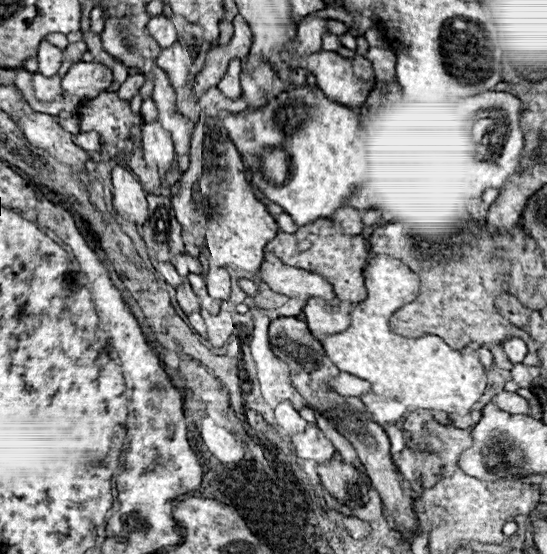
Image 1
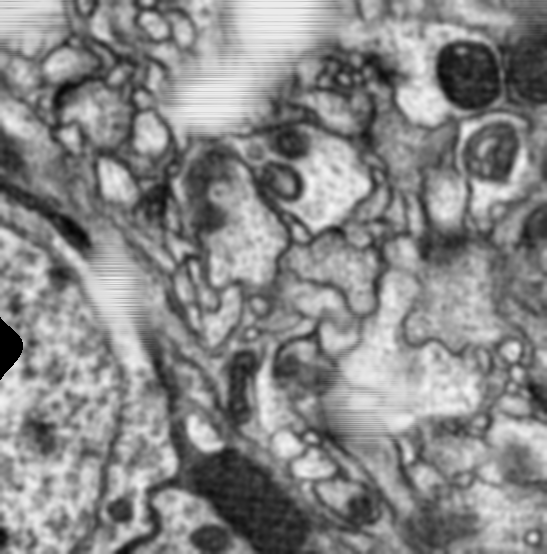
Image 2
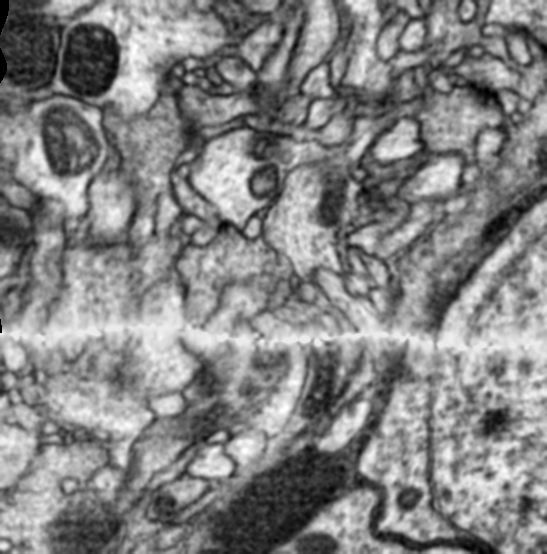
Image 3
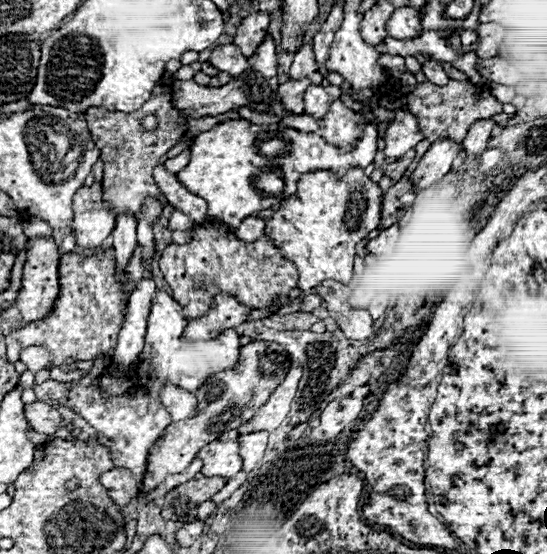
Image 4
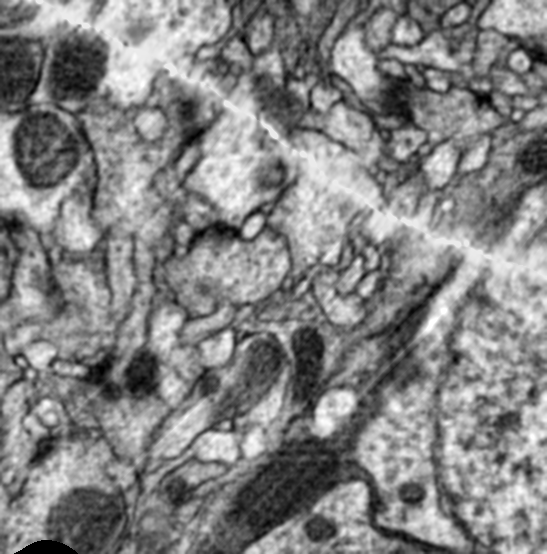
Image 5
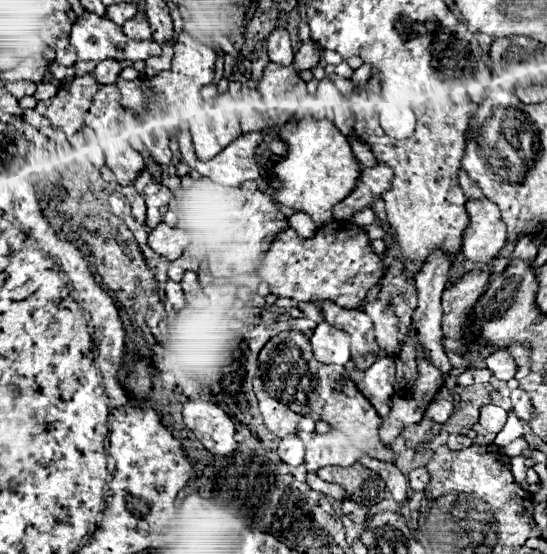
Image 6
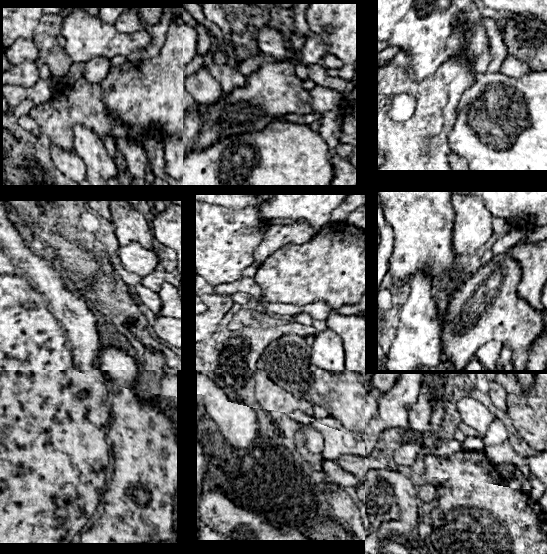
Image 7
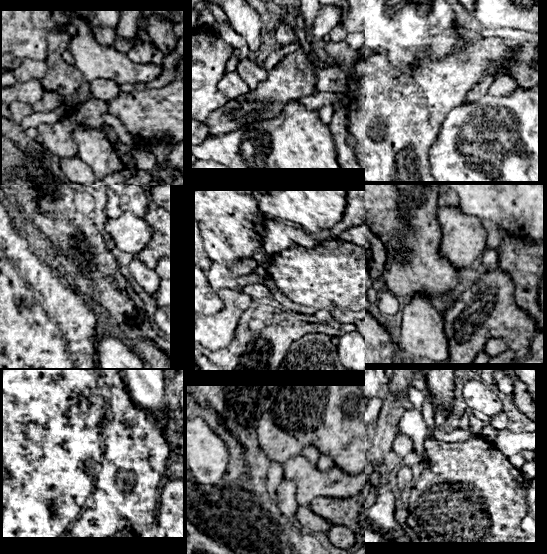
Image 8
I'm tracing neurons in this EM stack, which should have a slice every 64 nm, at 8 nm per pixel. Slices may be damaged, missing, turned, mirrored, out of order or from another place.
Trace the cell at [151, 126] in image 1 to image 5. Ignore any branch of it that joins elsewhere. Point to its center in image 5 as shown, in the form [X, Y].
[403, 142]

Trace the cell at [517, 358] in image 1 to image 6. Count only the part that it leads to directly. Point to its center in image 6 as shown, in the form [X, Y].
[502, 364]

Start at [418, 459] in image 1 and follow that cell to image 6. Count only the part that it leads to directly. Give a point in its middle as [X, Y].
[419, 479]

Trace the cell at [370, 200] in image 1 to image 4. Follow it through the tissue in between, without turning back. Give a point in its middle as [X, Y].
[195, 207]

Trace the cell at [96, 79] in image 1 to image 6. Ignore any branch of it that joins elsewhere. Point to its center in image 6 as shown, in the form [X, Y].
[35, 68]

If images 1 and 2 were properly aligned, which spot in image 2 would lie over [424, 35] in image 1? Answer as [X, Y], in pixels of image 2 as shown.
[423, 65]

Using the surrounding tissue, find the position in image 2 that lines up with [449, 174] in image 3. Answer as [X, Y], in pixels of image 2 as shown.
[106, 174]

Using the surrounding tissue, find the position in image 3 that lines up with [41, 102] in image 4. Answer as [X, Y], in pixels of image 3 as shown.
[59, 91]

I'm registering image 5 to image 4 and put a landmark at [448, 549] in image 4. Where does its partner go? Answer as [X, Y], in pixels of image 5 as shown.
[462, 548]

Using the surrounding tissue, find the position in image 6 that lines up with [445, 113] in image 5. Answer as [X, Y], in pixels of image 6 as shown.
[101, 107]

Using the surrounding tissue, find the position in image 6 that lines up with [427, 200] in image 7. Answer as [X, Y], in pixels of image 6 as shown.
[434, 207]

